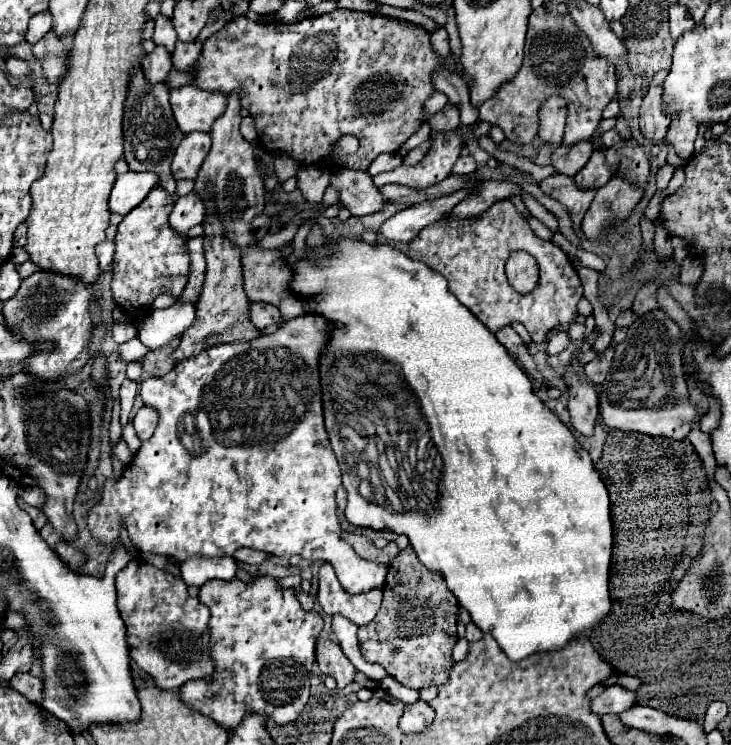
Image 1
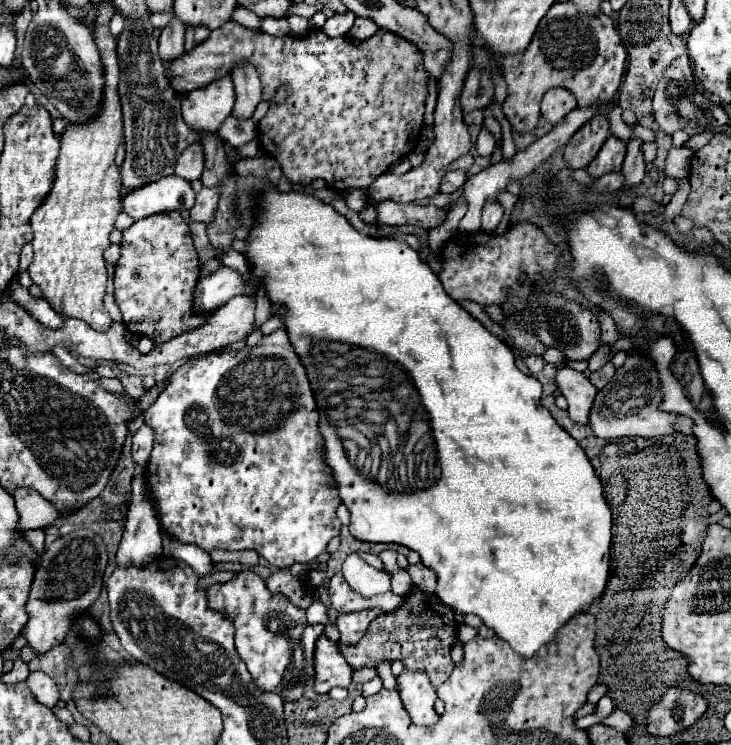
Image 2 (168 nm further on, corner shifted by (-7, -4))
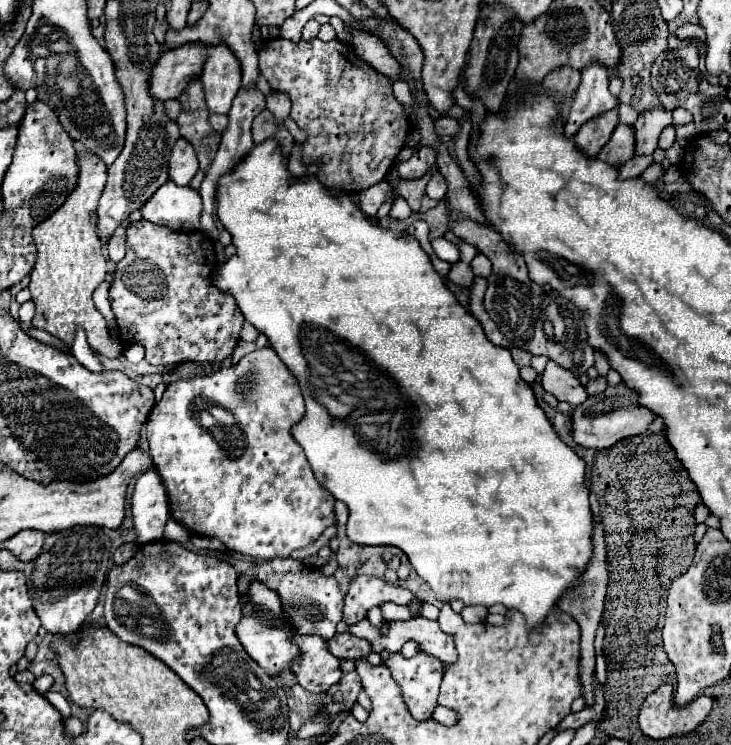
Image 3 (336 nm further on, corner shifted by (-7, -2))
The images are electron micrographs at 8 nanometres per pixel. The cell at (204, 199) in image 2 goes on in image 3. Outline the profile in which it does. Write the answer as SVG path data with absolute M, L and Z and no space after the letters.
M251 85L251 87L241 87L239 93L235 95L233 99L233 107L231 111L227 113L227 119L229 119L229 125L227 129L223 131L223 137L221 137L221 145L217 149L217 157L213 161L213 165L209 167L203 183L201 183L201 197L203 197L203 215L201 215L201 231L207 233L209 237L217 237L217 227L215 227L215 185L219 181L221 175L229 173L245 155L247 151L253 147L253 139L251 139L251 123L253 119L265 109L265 95L257 89L257 85Z

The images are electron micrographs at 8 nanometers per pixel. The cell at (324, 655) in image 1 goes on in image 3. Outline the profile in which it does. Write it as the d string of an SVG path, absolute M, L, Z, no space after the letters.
M293 635L291 641L299 647L301 659L291 665L297 681L311 693L325 693L331 685L339 683L339 659L329 653L327 643L319 635Z

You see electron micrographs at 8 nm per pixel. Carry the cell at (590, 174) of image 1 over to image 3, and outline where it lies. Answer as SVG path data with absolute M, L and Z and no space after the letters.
M619 123L609 143L597 155L597 159L621 167L623 163L627 163L633 157L635 157L635 131L631 125Z

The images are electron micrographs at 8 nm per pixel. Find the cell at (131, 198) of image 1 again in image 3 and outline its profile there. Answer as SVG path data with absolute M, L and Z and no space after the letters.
M167 181L155 191L155 197L143 205L143 217L155 225L175 231L199 231L199 217L203 213L201 195L191 187L179 187Z

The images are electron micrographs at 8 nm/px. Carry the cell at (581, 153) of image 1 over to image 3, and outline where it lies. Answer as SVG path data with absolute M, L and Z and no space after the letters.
M617 109L607 111L607 113L603 113L603 115L599 115L599 117L593 117L593 119L587 121L587 123L579 129L579 133L575 135L577 147L579 147L585 155L595 157L595 155L607 145L607 141L609 141L609 137L611 137L611 133L615 131L617 123L619 123Z

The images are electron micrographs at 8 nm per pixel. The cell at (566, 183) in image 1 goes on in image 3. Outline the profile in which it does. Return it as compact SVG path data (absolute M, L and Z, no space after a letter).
M633 157L631 161L627 161L625 165L621 165L621 177L623 179L631 179L631 177L639 177L649 165L653 163L653 157Z

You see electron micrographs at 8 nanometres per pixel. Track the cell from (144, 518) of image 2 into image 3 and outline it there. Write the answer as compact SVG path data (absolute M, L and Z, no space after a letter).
M155 469L145 471L137 479L131 511L141 543L151 543L163 537L163 529L171 517L171 509L165 485Z

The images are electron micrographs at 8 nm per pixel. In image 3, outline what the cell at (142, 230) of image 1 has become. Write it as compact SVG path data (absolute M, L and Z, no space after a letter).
M137 221L131 223L127 229L127 255L123 261L117 263L115 279L109 289L109 303L115 313L119 339L125 343L139 343L145 347L145 361L151 365L163 367L177 367L179 363L193 361L197 365L207 363L221 363L227 359L237 341L243 327L243 315L235 305L233 297L221 293L211 283L213 267L217 265L213 241L205 241L201 235L179 233L151 221Z

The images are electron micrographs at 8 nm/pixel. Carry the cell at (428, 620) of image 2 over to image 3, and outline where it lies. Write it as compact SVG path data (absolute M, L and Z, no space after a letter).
M337 633L333 639L327 641L327 649L339 659L359 659L371 653L371 645L351 633Z

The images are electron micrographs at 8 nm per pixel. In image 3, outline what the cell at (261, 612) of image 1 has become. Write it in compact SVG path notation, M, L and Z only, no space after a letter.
M259 581L253 583L251 601L247 605L243 605L243 617L241 617L235 633L241 641L241 645L245 647L245 651L253 657L253 661L257 661L269 675L275 675L275 673L291 667L293 657L299 657L299 651L289 641L289 637L293 635L293 629L291 629L287 617L283 617L279 595L271 589L267 589Z

